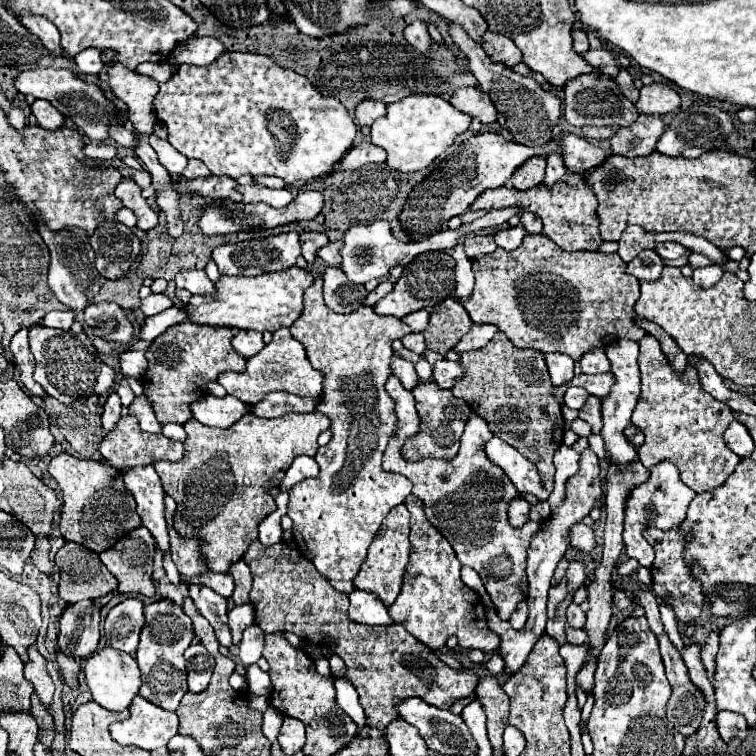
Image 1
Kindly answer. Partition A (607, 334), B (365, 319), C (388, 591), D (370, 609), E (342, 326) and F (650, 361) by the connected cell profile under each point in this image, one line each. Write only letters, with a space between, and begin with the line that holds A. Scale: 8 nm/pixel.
A
B E
C
D
F

